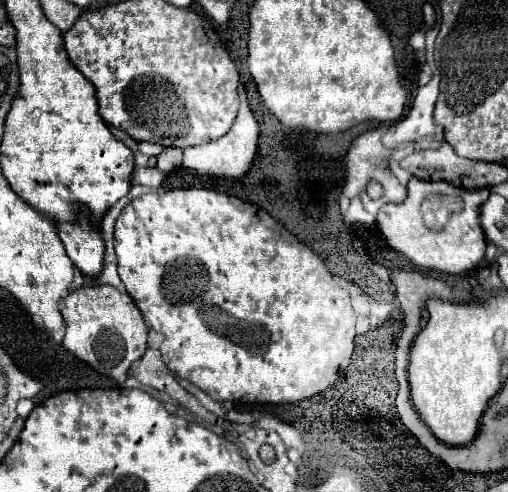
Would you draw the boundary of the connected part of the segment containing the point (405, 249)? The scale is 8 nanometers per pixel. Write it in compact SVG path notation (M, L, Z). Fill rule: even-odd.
M412 178L408 184L408 198L402 204L386 204L378 210L378 230L384 234L390 248L396 252L402 252L408 260L412 260L420 268L430 268L446 274L462 274L474 270L480 260L484 258L486 250L486 238L478 222L480 204L488 198L490 190L458 190L450 186L448 182L424 182L418 178ZM428 194L442 194L442 196L456 196L464 202L464 210L450 216L448 224L442 230L430 230L422 222L422 202L428 198Z

